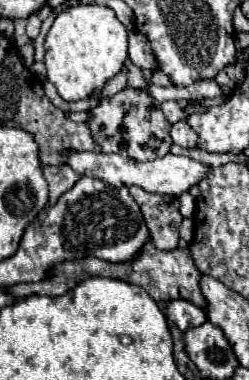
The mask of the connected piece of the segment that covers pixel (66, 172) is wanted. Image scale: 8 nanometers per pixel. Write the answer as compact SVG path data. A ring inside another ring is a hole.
M60 164L60 166L42 166L42 174L48 182L48 204L56 204L56 200L74 186L74 182L80 178L72 168L68 168L68 164Z

